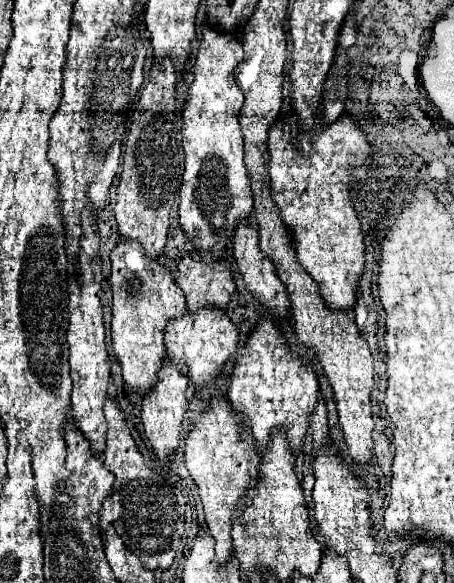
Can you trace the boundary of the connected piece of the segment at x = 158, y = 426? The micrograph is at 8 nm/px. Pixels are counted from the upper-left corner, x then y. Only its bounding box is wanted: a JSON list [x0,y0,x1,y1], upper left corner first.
[141,358,187,462]

